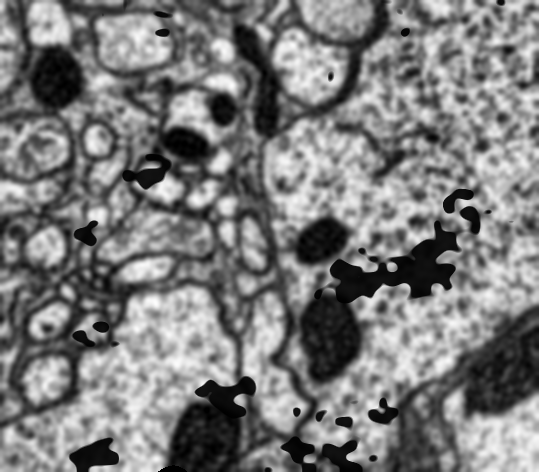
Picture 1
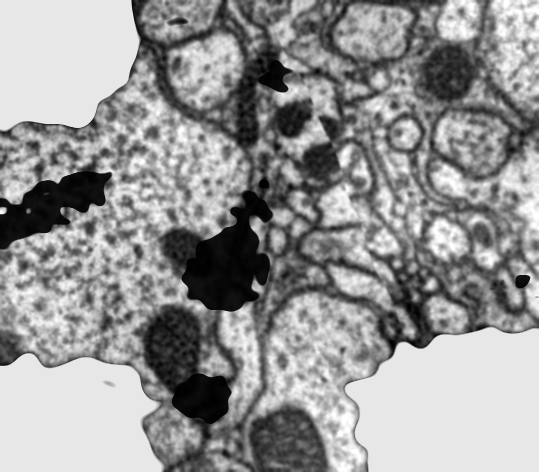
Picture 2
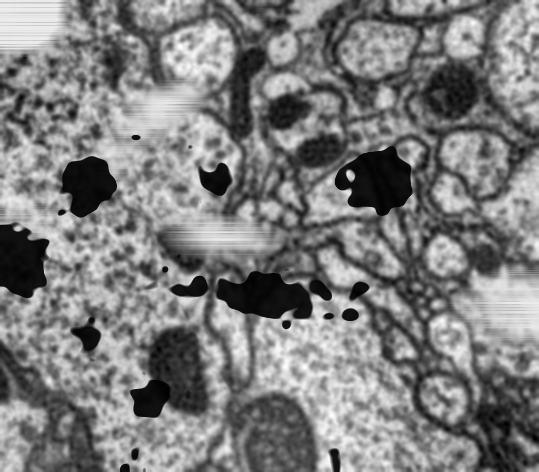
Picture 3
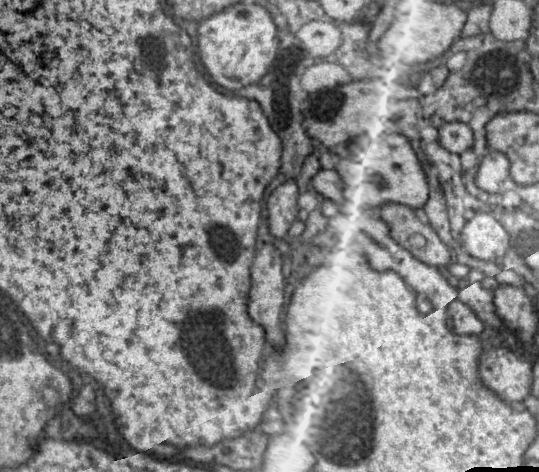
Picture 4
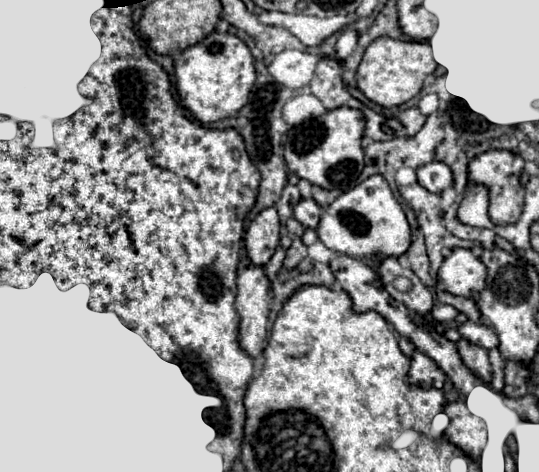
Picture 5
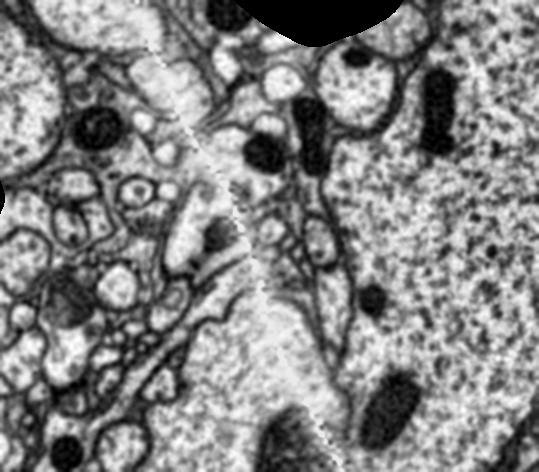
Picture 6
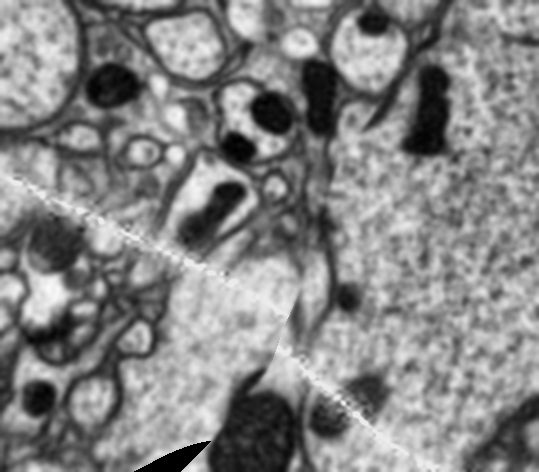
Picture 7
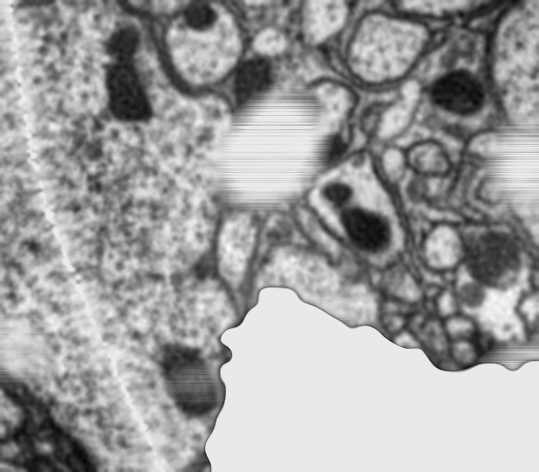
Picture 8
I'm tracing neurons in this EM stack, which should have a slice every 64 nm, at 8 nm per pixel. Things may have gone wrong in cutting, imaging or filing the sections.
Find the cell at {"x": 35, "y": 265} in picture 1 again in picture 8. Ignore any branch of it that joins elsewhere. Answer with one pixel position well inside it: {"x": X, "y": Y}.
{"x": 443, "y": 247}

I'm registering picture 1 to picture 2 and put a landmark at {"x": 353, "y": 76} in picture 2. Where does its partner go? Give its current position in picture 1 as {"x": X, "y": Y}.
{"x": 149, "y": 86}

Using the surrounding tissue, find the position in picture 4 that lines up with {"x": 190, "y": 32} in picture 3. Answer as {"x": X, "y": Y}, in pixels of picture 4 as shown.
{"x": 229, "y": 23}

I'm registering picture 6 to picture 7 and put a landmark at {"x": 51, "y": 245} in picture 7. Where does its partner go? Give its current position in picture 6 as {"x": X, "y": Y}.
{"x": 67, "y": 300}

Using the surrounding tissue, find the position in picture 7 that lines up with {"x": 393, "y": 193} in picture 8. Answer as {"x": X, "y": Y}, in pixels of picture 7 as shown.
{"x": 172, "y": 190}

